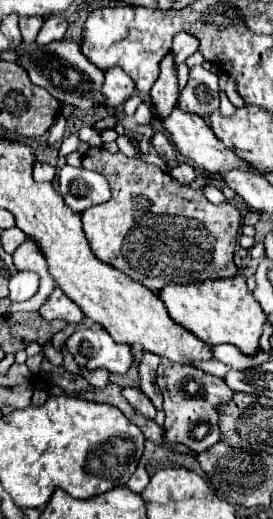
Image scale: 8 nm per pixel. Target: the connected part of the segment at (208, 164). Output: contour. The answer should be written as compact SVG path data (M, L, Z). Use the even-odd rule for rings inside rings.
M176 106L168 118L162 118L162 124L170 132L176 150L182 156L186 156L188 162L194 164L196 168L204 168L206 172L212 172L212 174L222 174L222 172L228 172L228 170L234 170L234 168L244 168L244 170L254 168L250 162L246 162L244 158L234 154L234 150L226 148L216 138L216 134L210 130L210 126L204 122L204 118L200 118L196 114L186 114L186 112L178 110L178 106Z

